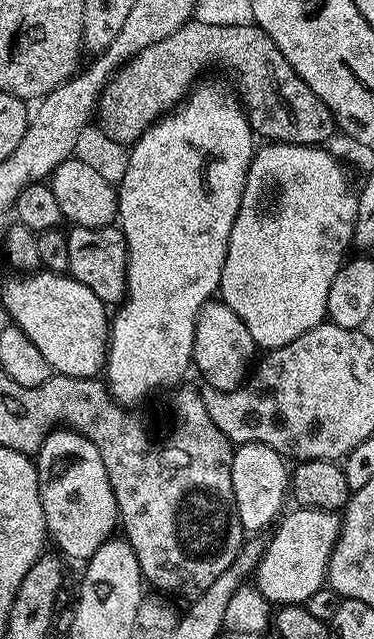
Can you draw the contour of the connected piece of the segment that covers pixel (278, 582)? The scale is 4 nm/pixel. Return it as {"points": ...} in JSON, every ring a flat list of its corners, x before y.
{"points":[[298,506,293,510,280,517,274,536,267,540,265,552,257,563,255,587,273,606,304,605,315,590,326,587,329,559,341,533,342,517,336,511]]}

